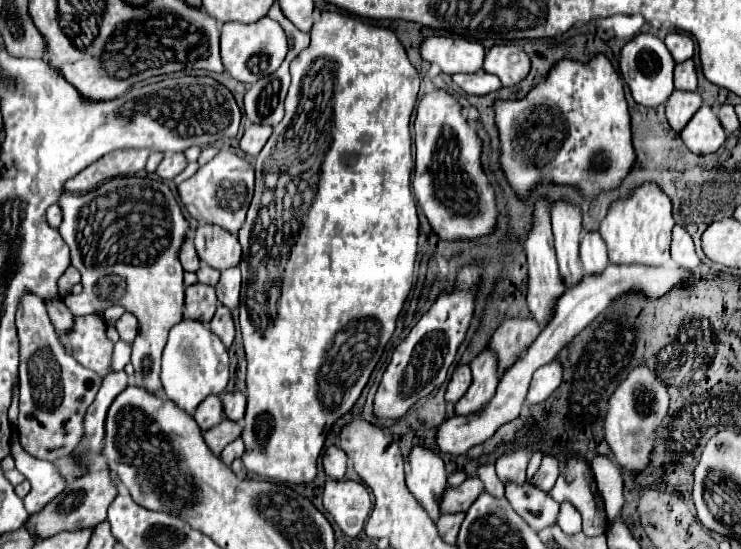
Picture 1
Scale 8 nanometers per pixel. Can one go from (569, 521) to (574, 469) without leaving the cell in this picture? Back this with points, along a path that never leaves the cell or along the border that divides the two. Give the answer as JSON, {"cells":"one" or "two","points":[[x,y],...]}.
{"cells":"two","points":[[559,503],[571,502],[571,504],[573,504],[573,506],[581,513],[582,531]]}

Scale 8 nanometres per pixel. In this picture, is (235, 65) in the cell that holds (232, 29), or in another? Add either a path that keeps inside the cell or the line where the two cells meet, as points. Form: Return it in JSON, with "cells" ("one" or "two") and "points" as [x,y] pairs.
{"cells":"one","points":[[244,50]]}

